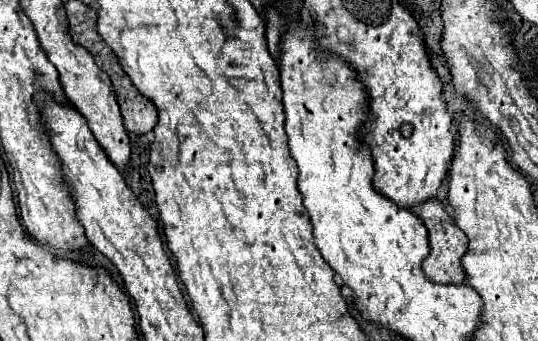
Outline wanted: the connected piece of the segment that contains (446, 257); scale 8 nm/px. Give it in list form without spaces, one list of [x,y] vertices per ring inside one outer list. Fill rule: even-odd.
[[[434,198],[416,206],[416,208],[412,208],[412,212],[424,222],[424,226],[428,230],[428,240],[430,240],[430,254],[422,262],[424,274],[430,276],[430,280],[440,282],[440,284],[464,284],[466,274],[464,274],[464,268],[460,264],[460,258],[468,250],[466,234],[460,228],[456,228],[456,224],[452,222],[452,218],[444,210],[444,206],[438,204]]]

